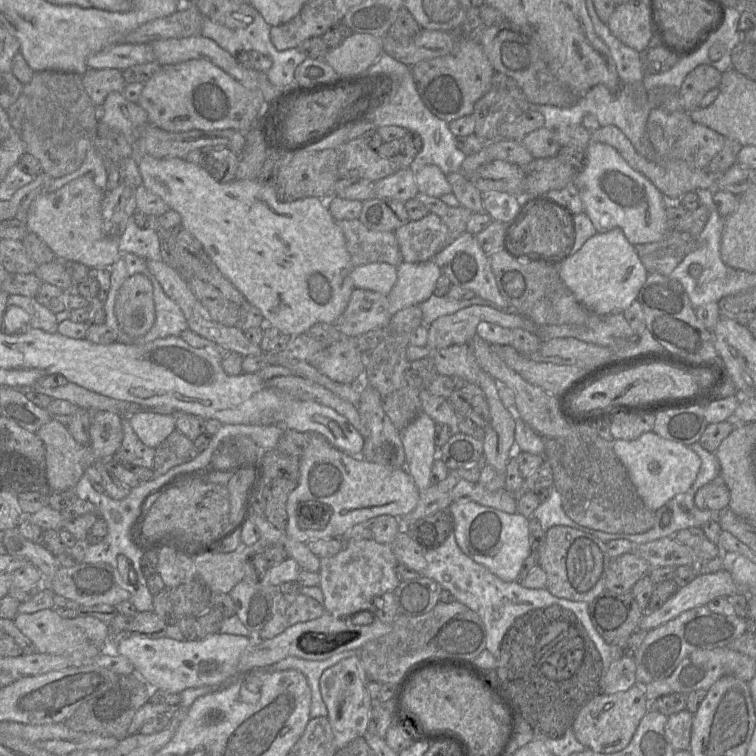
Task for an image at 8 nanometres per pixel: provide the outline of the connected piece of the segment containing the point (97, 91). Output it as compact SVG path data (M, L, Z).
M90 69L83 75L84 88L95 106L102 107L111 92L122 92L127 83L119 69Z

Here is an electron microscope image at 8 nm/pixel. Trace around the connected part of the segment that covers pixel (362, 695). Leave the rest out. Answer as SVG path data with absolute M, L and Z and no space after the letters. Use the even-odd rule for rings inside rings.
M358 652L327 668L320 677L320 693L328 710L336 750L357 737L363 737L367 730L369 713L374 701L366 690L366 678L368 677Z

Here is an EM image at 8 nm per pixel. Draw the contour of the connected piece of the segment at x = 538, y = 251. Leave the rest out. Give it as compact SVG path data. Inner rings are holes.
M537 201L523 211L507 245L515 253L556 259L569 256L574 242L564 231L553 204Z

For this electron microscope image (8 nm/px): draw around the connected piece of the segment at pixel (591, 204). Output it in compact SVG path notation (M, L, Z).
M590 142L585 149L585 164L573 183L579 191L584 213L598 233L620 228L632 245L659 242L667 236L664 195L648 178L632 169L612 146Z

